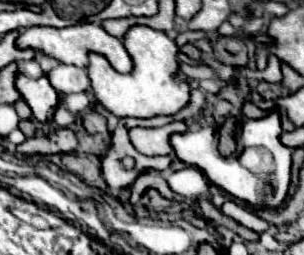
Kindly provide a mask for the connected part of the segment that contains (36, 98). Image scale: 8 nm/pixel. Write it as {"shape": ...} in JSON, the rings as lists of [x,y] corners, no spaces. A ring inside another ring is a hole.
{"shape":[[[22,73],[16,77],[16,87],[22,93],[24,101],[30,105],[34,119],[44,123],[48,121],[58,105],[58,93],[54,91],[54,87],[50,85],[48,77],[40,77],[40,79],[28,79]]]}

